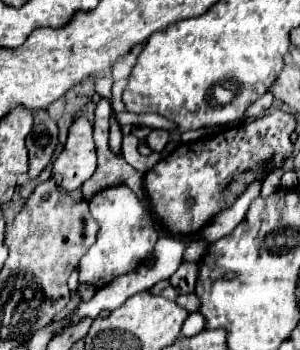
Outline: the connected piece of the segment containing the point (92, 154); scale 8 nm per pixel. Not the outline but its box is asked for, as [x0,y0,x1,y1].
[52,116,96,190]

